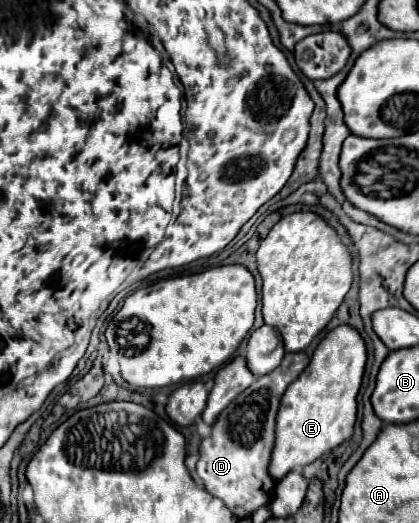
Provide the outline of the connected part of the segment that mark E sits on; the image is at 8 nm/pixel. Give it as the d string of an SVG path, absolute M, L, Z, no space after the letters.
M337 325L317 345L309 365L289 385L277 413L277 439L271 457L273 479L305 467L353 435L357 421L357 393L367 363L367 345L353 325Z

